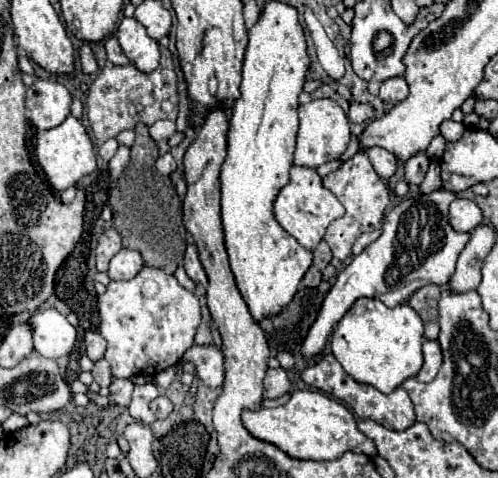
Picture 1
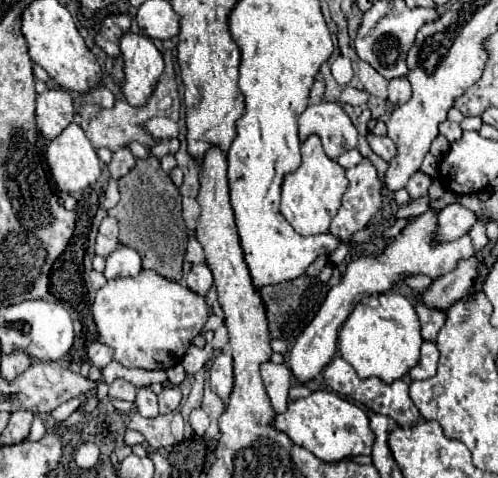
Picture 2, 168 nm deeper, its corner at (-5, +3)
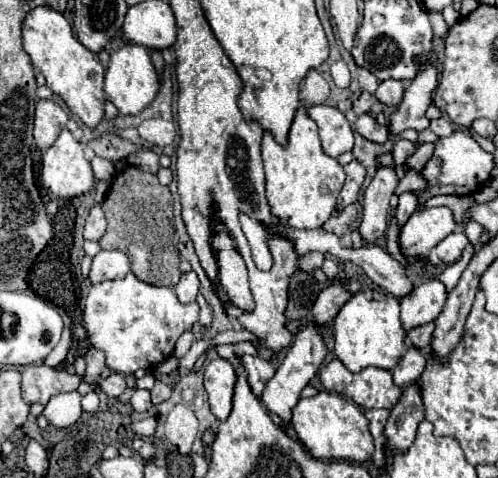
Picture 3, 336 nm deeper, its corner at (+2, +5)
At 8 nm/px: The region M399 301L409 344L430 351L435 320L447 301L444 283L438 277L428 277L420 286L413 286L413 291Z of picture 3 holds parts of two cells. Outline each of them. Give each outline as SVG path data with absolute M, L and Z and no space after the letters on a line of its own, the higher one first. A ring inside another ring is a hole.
M428 277L399 301L402 325L408 332L413 327L435 322L447 301L447 289L438 277Z
M435 322L413 327L407 332L407 340L409 344L413 344L418 347L418 349L428 352L431 348L434 331Z

